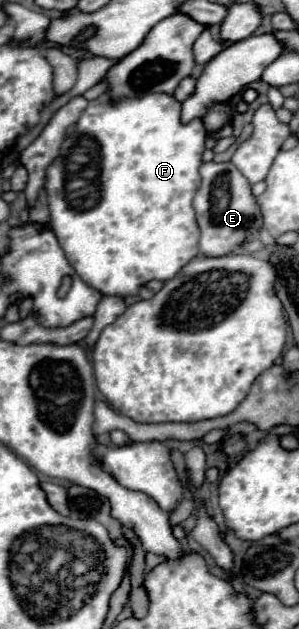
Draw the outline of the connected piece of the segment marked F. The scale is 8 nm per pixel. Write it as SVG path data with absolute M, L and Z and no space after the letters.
M104 93L98 99L88 103L88 107L82 111L82 115L76 123L76 131L64 141L60 157L46 171L46 191L48 191L52 231L58 237L58 243L62 245L66 259L70 261L70 265L74 265L76 273L80 275L80 279L84 283L98 289L102 295L118 295L118 297L136 295L140 285L144 285L146 281L150 281L150 279L168 281L182 269L182 265L186 265L190 259L194 259L198 255L198 235L200 235L200 231L198 231L198 225L196 225L194 209L192 209L192 197L194 197L194 193L200 185L198 167L202 165L202 151L206 149L204 147L206 137L208 137L208 133L206 133L200 119L194 119L186 125L180 123L180 103L172 95L152 93L152 95L140 97L140 99L136 97L136 99L124 99L120 103L110 103L108 95Z

